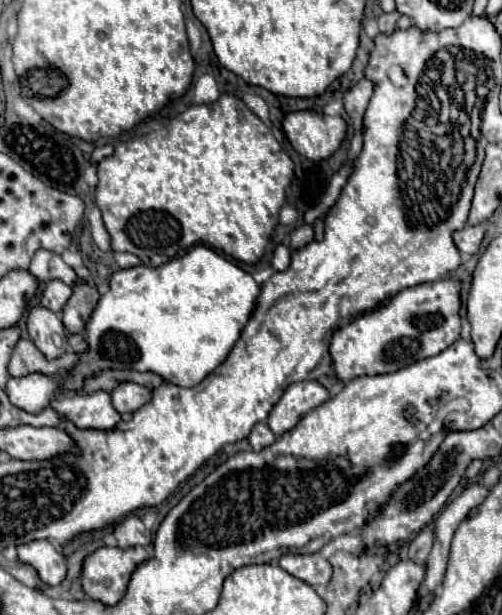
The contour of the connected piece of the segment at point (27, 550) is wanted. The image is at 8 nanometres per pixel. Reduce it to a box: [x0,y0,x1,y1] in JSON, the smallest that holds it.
[17,540,67,584]

